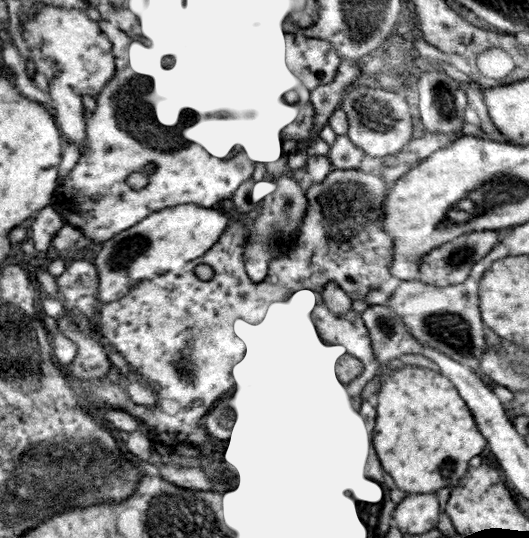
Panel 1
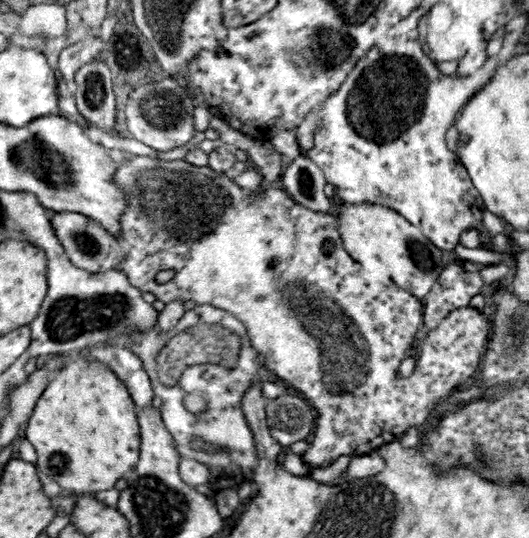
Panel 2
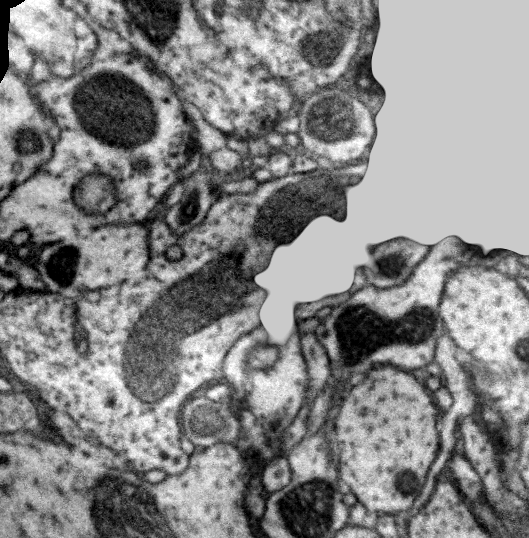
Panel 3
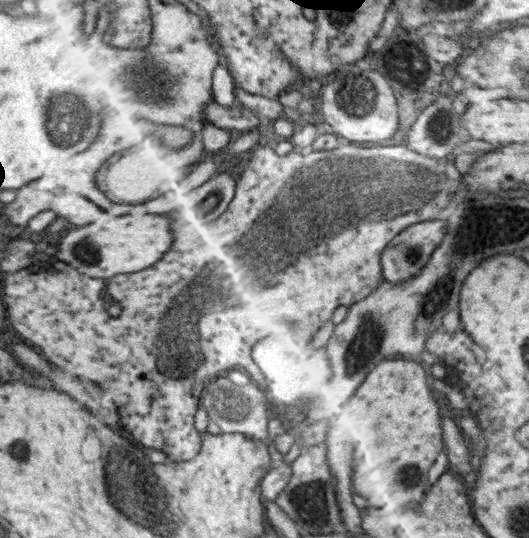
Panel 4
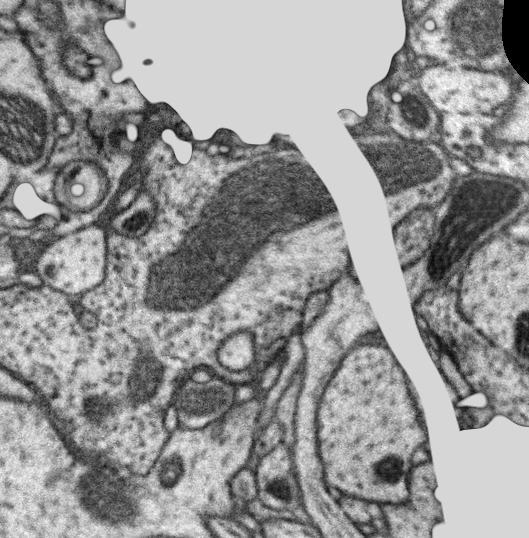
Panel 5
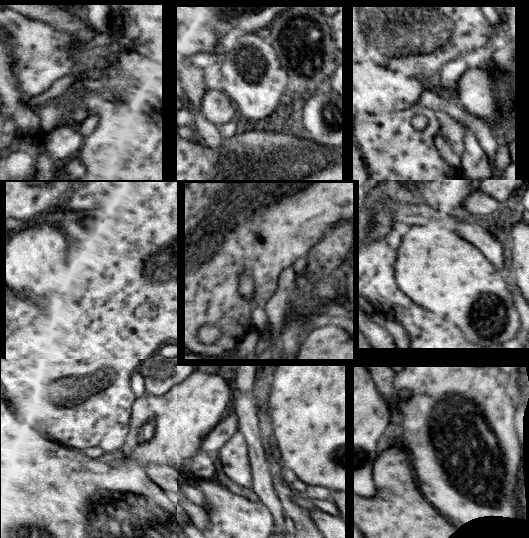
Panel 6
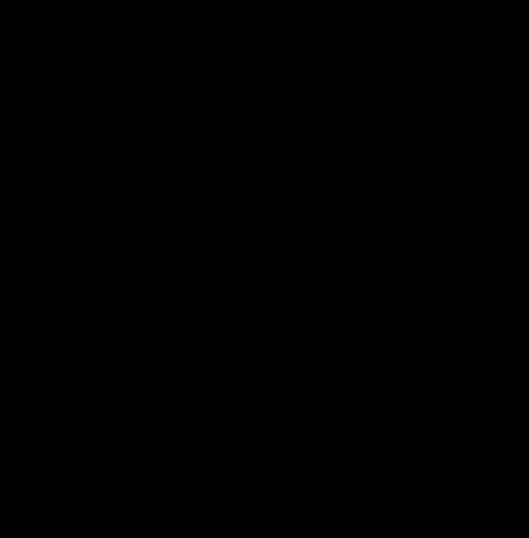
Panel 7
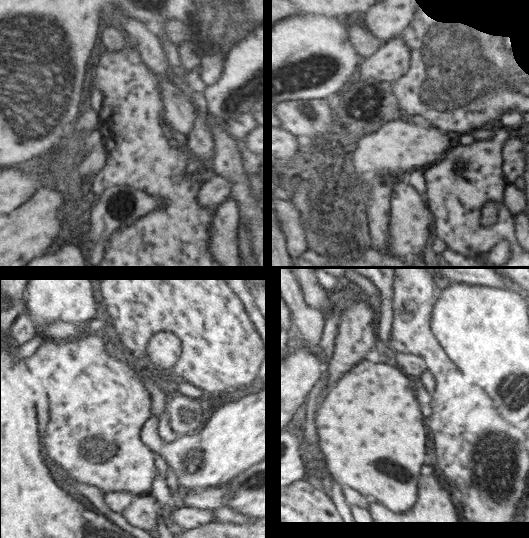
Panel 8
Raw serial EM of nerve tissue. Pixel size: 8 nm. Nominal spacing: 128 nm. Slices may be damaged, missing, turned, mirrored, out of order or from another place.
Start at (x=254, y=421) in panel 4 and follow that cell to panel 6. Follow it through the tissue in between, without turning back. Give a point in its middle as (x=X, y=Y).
(x=160, y=373)

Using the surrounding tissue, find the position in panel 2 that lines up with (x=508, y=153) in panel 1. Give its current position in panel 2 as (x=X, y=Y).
(x=31, y=124)

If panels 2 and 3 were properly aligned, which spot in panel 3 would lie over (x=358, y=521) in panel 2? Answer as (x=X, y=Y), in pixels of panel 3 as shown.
(x=133, y=519)

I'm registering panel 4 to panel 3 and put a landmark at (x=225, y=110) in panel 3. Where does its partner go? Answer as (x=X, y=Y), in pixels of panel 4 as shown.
(x=264, y=80)

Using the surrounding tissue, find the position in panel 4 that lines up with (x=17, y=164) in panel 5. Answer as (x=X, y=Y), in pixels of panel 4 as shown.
(x=56, y=146)

